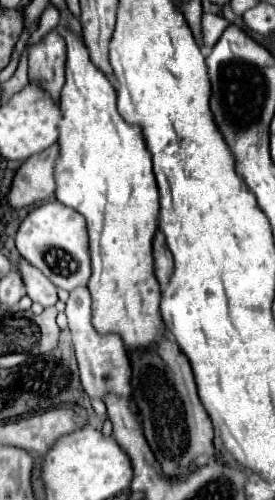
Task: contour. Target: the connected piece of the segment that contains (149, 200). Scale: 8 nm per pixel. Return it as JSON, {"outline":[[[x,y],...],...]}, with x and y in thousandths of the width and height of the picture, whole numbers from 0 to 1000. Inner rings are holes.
{"outline":[[[211,46],[204,62],[233,74],[247,98],[240,170],[218,194],[218,314],[196,334],[204,398],[298,426],[313,438],[335,518],[320,582],[335,590],[342,654],[356,666],[429,666],[465,694],[531,694],[604,666],[582,646],[582,570],[560,554],[553,518],[553,474],[575,458],[575,374],[553,342],[545,302],[531,298],[516,254],[458,246],[422,222],[422,182],[393,154],[327,122],[327,102],[305,78],[276,70],[247,46]]]}

